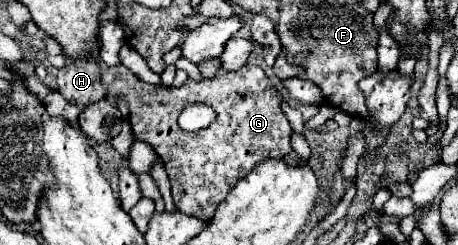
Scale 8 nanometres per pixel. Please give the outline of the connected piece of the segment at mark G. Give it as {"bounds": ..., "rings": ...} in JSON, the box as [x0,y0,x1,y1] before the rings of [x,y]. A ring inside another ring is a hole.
{"bounds":[104,64,298,220],"rings":[[[246,64],[244,68],[240,68],[240,72],[224,72],[222,68],[218,70],[218,76],[214,80],[200,80],[194,82],[188,78],[188,82],[182,88],[174,88],[174,86],[152,86],[146,84],[142,80],[138,80],[126,66],[112,66],[104,70],[104,86],[108,88],[108,100],[116,102],[116,94],[122,94],[128,100],[128,120],[132,126],[132,134],[136,140],[148,142],[156,154],[160,156],[162,166],[168,172],[170,184],[172,184],[172,196],[174,202],[178,206],[178,210],[186,216],[194,216],[200,220],[210,220],[218,208],[218,204],[224,200],[224,196],[232,190],[232,186],[248,176],[252,172],[252,168],[268,158],[278,158],[284,160],[288,166],[296,166],[298,164],[298,154],[292,150],[290,146],[290,134],[292,128],[288,124],[288,118],[284,116],[280,102],[282,102],[282,94],[276,90],[276,86],[270,82],[270,78],[264,74],[262,68]],[[186,104],[208,104],[214,108],[216,112],[216,120],[198,132],[186,132],[178,126],[178,116],[182,112],[182,108]]]}

